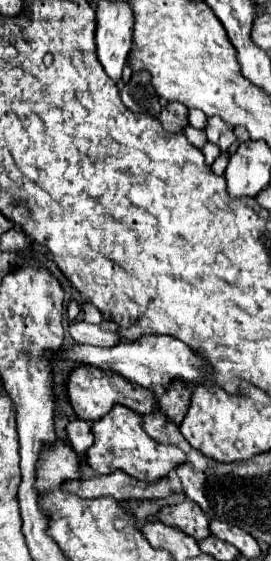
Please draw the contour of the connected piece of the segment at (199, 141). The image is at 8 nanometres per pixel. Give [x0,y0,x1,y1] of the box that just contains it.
[184,125,206,149]

